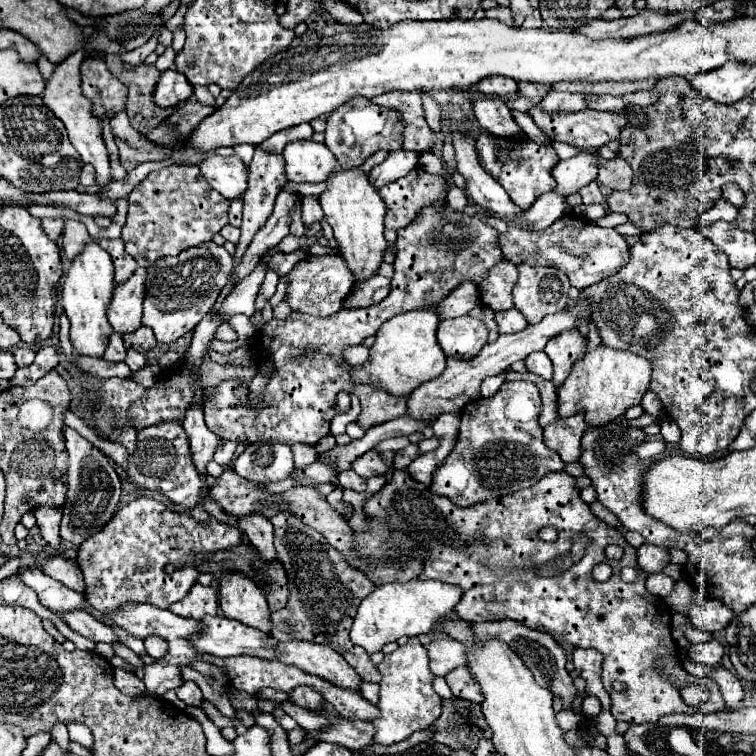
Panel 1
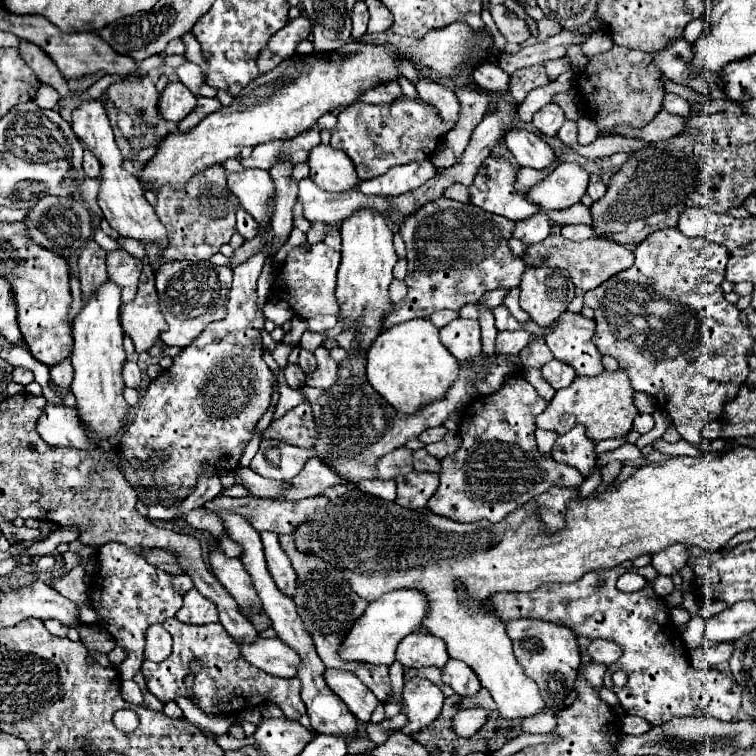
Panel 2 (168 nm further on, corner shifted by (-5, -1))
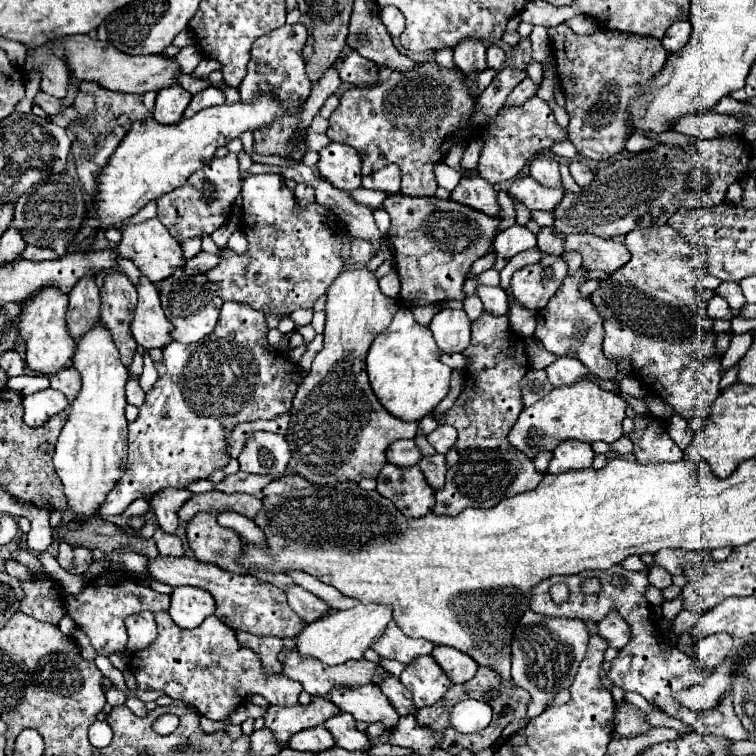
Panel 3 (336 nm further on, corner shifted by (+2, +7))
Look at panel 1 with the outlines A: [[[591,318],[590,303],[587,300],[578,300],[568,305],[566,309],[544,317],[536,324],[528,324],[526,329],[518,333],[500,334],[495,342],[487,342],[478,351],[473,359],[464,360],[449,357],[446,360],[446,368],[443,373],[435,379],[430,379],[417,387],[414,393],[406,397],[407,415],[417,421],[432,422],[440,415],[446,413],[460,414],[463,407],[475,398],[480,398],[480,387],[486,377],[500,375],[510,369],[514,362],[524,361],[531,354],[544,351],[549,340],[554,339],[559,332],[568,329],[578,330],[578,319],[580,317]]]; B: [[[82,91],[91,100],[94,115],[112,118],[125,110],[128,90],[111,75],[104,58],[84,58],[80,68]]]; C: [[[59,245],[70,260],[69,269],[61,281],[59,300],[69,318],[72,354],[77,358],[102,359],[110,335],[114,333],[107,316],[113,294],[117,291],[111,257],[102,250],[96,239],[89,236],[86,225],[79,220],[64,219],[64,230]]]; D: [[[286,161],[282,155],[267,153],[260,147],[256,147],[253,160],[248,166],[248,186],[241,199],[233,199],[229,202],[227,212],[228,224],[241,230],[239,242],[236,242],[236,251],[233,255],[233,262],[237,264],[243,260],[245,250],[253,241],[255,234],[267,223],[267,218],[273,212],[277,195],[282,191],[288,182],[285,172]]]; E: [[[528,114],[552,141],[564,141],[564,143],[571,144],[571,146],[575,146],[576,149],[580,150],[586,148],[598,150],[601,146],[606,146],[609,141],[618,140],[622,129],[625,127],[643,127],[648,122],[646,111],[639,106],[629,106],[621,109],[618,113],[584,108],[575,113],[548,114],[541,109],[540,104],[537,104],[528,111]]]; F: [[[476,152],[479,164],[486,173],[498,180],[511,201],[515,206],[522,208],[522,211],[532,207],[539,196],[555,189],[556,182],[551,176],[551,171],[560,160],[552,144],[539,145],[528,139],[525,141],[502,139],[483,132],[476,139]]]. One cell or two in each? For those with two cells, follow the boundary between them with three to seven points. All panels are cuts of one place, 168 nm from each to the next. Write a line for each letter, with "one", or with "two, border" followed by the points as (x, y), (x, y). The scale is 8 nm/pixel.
A: one
B: one
C: two, border (91, 237), (83, 249), (70, 260)
D: two, border (242, 197), (241, 213), (240, 228)
E: one
F: one

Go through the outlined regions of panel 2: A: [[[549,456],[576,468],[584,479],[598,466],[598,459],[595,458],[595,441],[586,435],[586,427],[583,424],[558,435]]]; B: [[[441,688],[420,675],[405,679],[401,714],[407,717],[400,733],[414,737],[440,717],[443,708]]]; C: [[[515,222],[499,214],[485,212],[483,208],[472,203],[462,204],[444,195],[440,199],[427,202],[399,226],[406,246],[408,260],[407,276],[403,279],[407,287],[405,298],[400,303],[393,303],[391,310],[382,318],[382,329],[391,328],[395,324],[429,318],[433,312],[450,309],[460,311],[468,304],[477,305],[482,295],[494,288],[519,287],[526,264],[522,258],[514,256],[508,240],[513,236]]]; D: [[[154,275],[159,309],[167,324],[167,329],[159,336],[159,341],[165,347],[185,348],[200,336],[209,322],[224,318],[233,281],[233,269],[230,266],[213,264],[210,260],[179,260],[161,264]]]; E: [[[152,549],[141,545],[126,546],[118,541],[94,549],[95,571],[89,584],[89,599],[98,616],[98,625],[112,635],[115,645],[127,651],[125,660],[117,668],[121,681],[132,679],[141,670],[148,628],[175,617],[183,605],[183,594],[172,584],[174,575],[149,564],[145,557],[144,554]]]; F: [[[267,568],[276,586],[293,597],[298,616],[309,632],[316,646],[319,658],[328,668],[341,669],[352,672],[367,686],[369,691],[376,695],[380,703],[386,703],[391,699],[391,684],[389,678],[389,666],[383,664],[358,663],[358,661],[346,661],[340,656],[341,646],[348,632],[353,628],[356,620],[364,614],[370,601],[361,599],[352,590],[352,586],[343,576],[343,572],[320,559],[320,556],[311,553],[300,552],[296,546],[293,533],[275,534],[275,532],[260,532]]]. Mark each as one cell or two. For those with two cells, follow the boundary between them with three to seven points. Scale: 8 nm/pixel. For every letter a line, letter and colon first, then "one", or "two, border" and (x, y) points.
A: one
B: one
C: one
D: one
E: one
F: two, border (278, 534), (279, 545), (286, 554), (295, 573), (293, 596)

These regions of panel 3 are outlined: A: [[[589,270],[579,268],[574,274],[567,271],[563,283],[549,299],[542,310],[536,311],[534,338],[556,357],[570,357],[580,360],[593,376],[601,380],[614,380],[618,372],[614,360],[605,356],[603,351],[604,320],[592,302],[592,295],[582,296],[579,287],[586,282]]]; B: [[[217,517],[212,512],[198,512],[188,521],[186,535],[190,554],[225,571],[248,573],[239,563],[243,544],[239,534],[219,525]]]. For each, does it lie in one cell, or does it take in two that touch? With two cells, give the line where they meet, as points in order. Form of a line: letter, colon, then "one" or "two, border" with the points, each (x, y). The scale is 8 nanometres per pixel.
A: one
B: one

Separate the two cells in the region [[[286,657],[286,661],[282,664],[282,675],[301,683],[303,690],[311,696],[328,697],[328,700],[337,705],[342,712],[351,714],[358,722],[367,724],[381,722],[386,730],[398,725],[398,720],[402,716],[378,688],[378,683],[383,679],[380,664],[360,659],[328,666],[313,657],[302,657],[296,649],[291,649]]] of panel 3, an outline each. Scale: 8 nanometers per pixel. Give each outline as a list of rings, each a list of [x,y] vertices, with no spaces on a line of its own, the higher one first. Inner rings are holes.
[[[291,649],[286,657],[286,661],[282,664],[282,675],[301,683],[303,690],[311,696],[328,697],[331,689],[337,687],[354,689],[366,686],[366,684],[378,686],[383,679],[382,666],[365,659],[350,660],[345,664],[328,666],[313,657],[302,657],[296,649]]]
[[[366,684],[359,688],[333,688],[328,694],[328,700],[345,713],[351,714],[358,722],[367,724],[383,724],[386,730],[398,725],[402,717],[386,699],[378,686]]]

